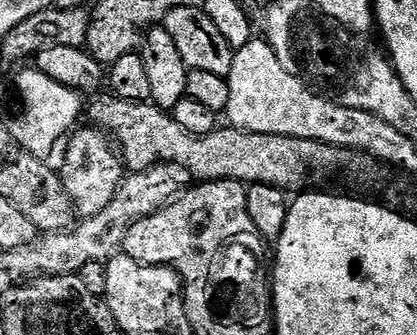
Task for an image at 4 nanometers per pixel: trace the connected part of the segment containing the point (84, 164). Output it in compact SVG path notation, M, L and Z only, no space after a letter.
M95 126L84 127L77 127L71 133L67 141L68 149L64 152L64 165L59 165L58 171L60 181L70 194L72 205L81 217L87 218L94 214L102 214L102 210L106 210L106 206L114 202L114 196L118 194L120 183L126 175L126 165L119 147L109 133Z

